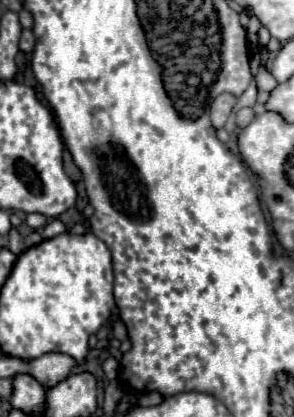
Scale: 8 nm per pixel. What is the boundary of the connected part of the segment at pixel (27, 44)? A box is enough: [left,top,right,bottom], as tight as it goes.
[19,29,35,53]

